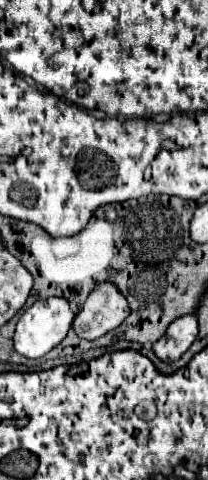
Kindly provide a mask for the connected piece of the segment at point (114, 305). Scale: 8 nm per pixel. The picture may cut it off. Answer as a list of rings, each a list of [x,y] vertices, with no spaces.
[[[100,283],[86,299],[74,319],[74,331],[86,341],[94,341],[116,329],[130,313],[128,301],[112,283]]]

